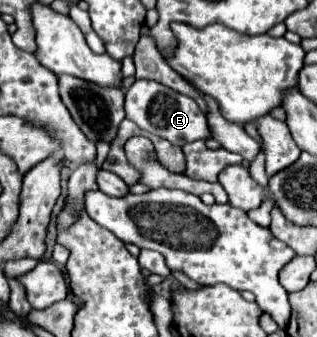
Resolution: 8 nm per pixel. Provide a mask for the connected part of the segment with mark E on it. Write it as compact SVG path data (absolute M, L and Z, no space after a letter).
M136 80L130 90L126 92L126 118L138 124L142 130L156 134L176 146L184 146L194 140L208 140L212 138L212 132L208 128L204 112L198 108L198 104L180 92L174 92L172 88L154 82L154 80Z

